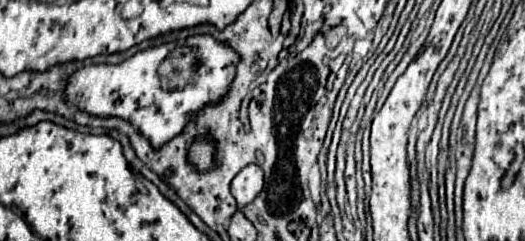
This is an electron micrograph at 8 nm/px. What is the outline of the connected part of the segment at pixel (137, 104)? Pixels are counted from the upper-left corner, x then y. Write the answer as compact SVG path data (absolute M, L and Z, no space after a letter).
M195 34L195 42L189 42L189 46L193 44L197 46L199 60L199 80L195 86L189 84L187 88L175 92L165 92L161 88L157 68L159 62L169 54L171 44L159 44L139 50L135 56L123 60L121 64L93 64L75 70L67 80L63 98L67 104L93 116L119 116L131 122L151 142L151 146L159 150L163 144L183 132L191 114L199 112L207 104L217 104L229 92L231 80L235 80L239 54L229 44L223 44L209 34Z

